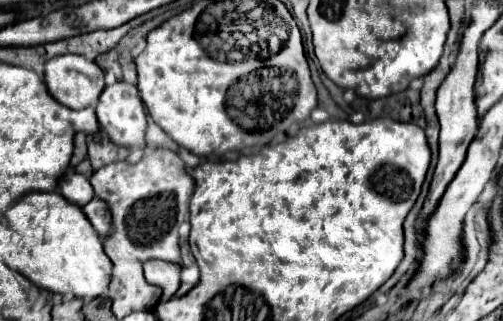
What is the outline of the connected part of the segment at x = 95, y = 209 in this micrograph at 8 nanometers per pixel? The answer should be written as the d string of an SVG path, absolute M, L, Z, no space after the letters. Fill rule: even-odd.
M91 199L91 203L87 203L83 207L87 219L91 221L91 225L95 227L95 231L99 233L99 239L107 239L113 231L113 225L111 225L111 213L109 213L109 207L105 201L101 199Z

